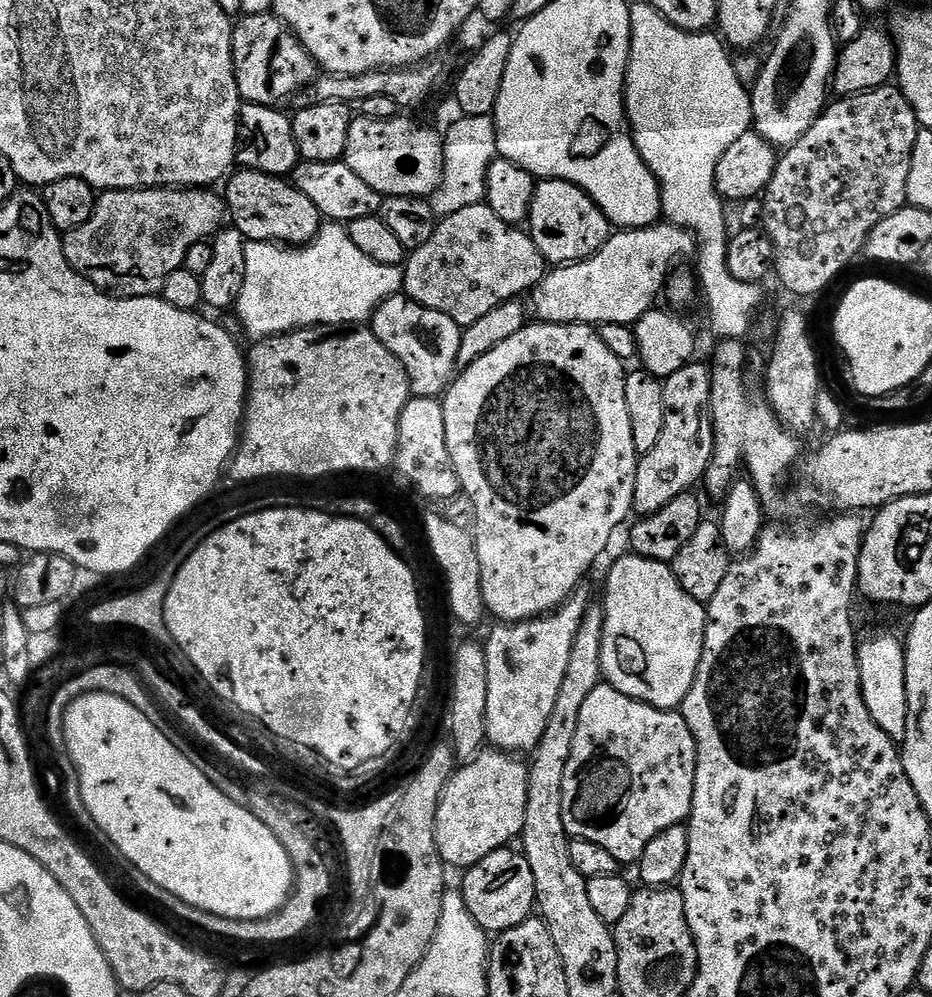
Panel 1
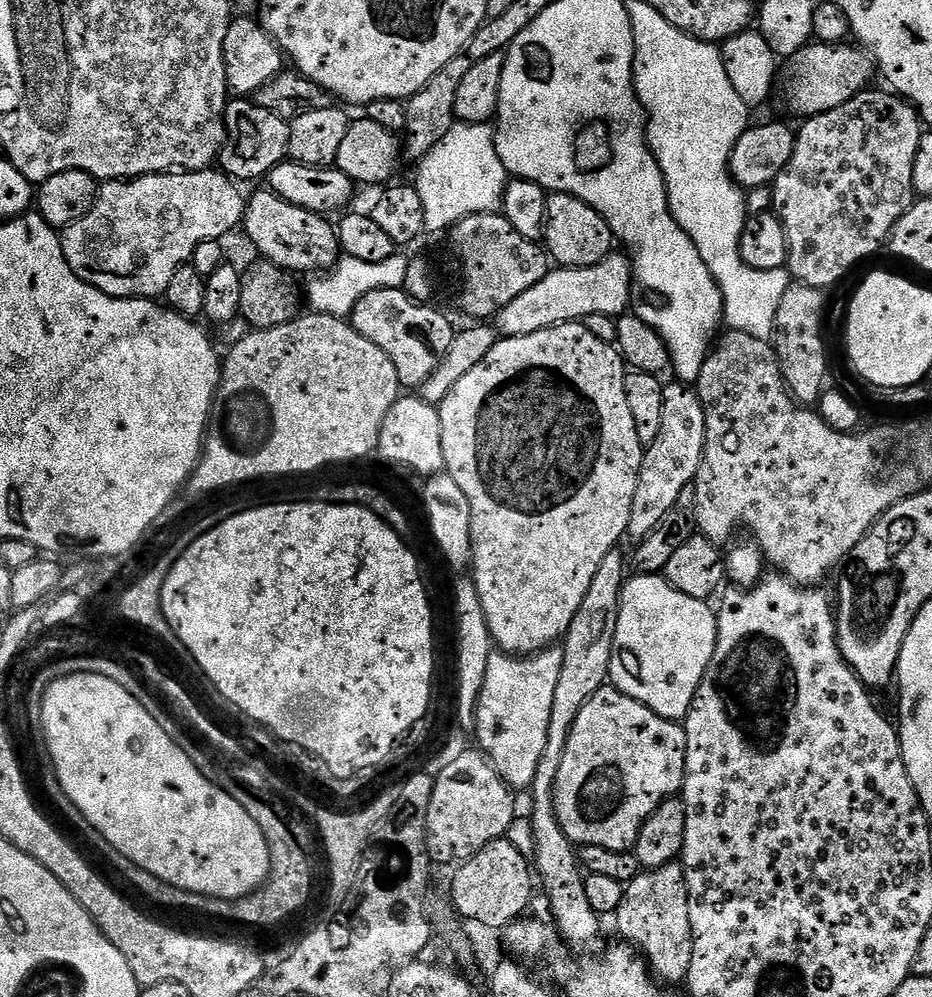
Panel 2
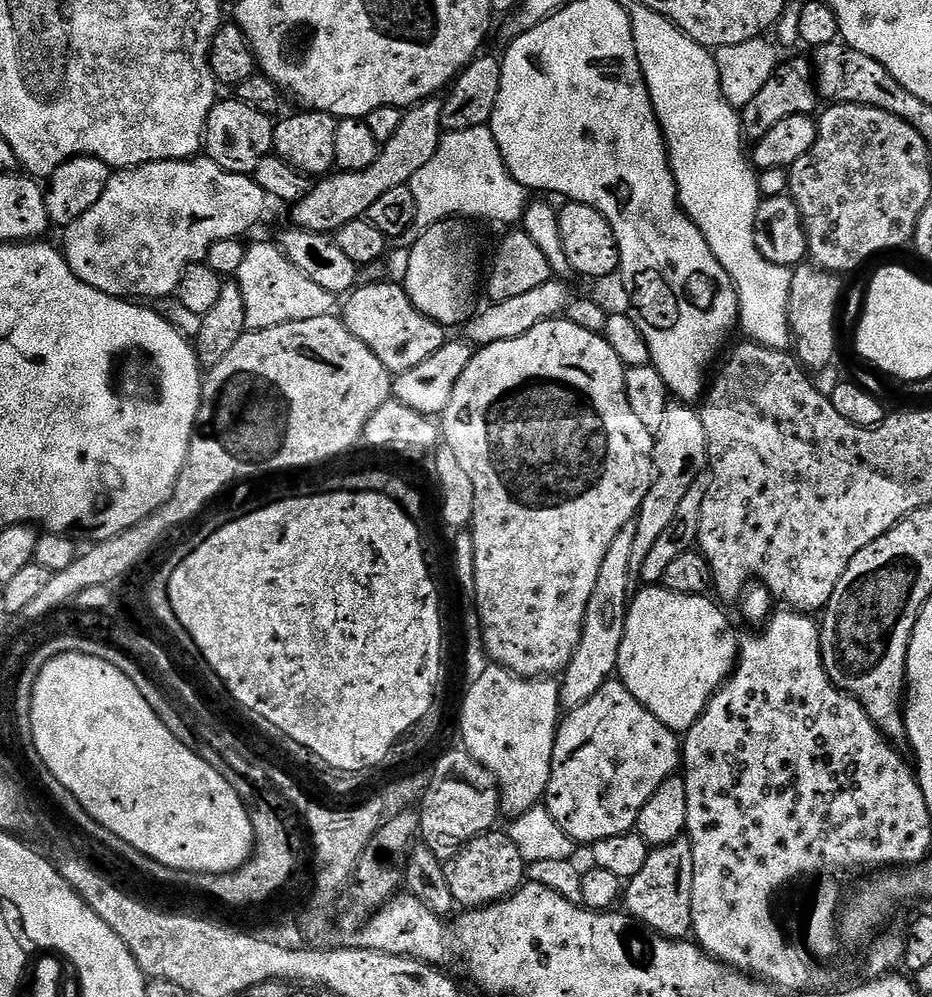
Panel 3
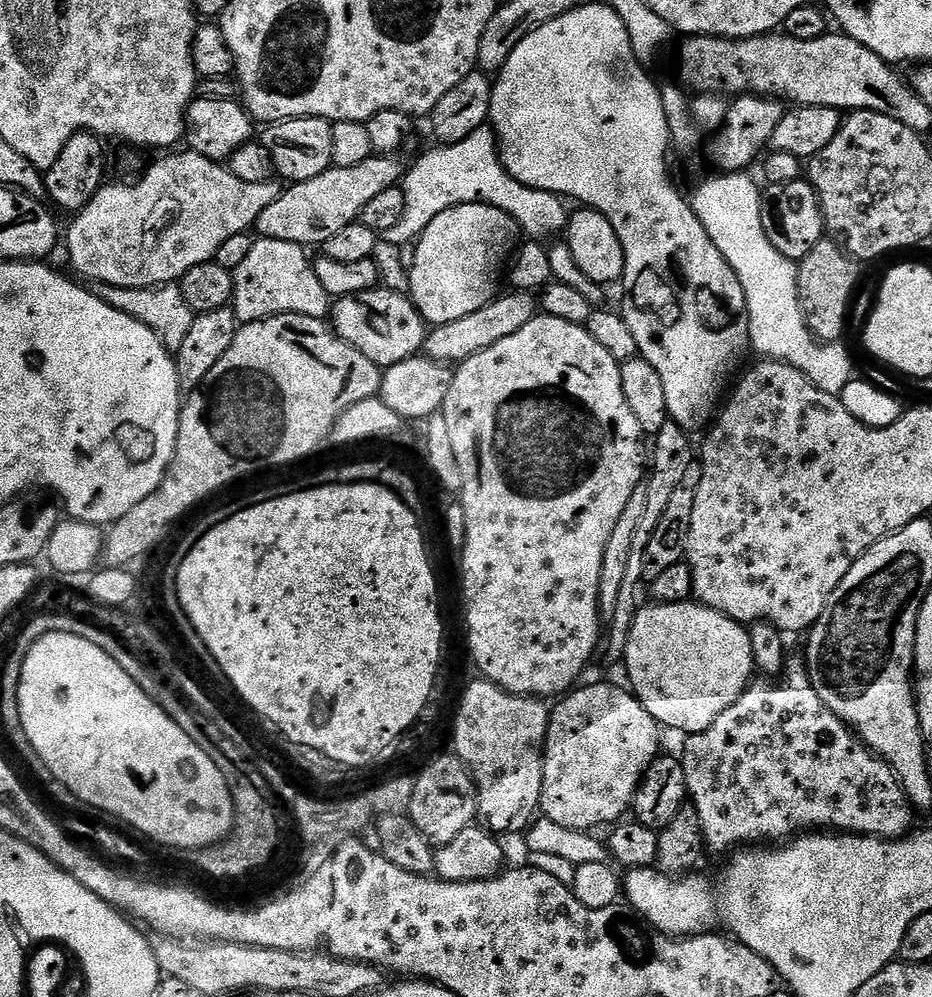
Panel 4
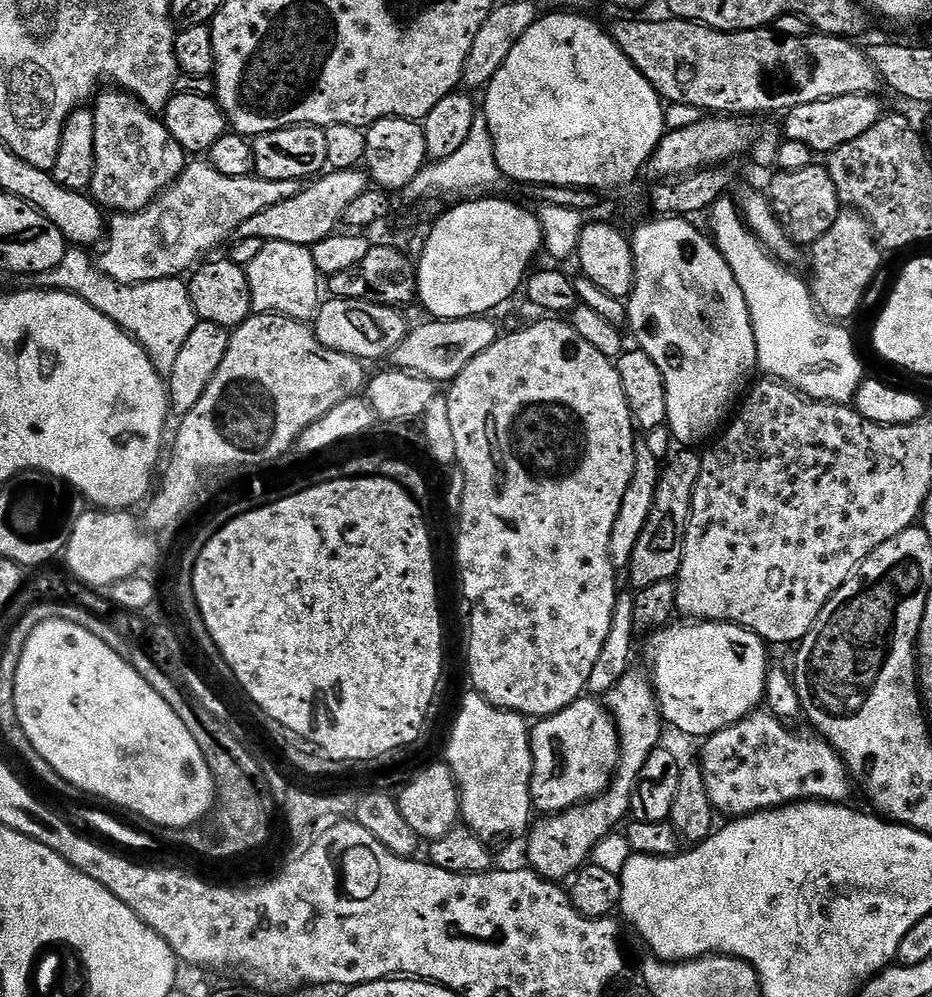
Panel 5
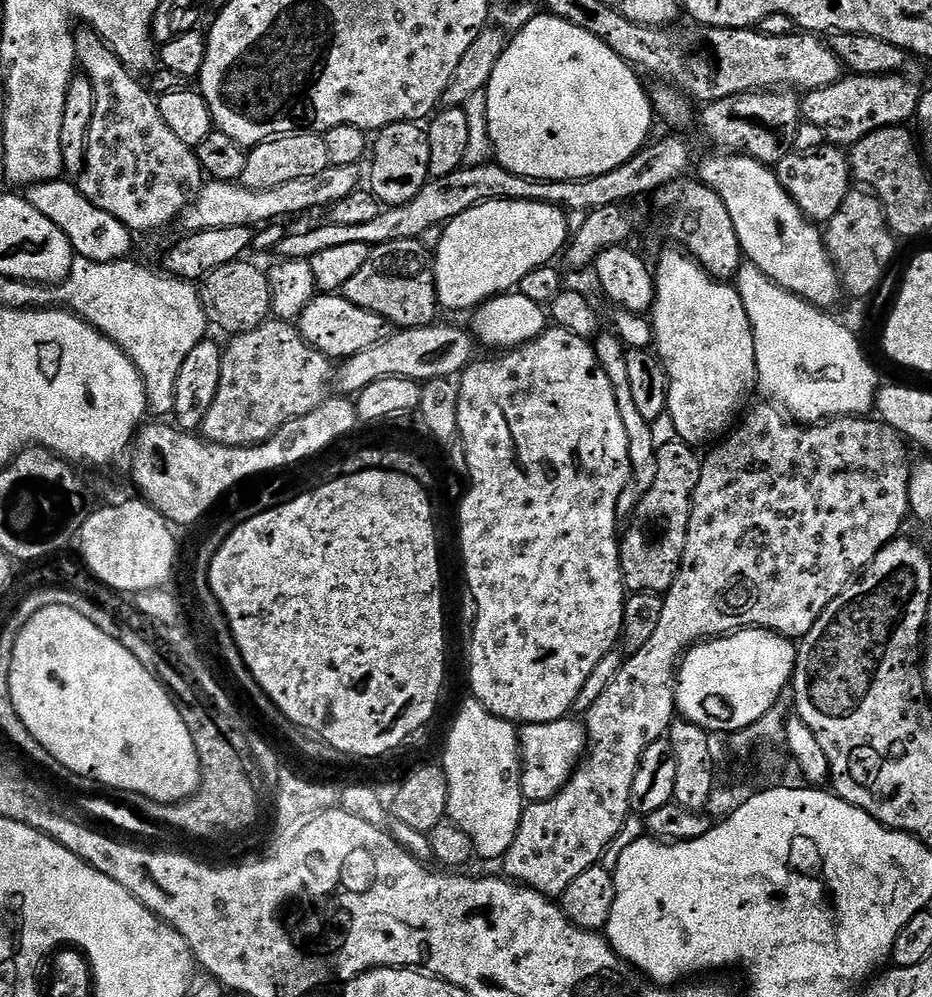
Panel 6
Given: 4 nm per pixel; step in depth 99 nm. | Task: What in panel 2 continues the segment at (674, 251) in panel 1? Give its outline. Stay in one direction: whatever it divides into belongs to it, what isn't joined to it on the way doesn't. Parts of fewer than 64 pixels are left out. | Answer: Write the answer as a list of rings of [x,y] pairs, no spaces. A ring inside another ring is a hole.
[[[610,254],[602,262],[589,268],[557,267],[549,270],[546,278],[526,294],[518,294],[510,306],[506,306],[494,318],[494,327],[501,337],[525,336],[538,330],[553,328],[569,322],[583,322],[590,314],[606,314],[619,318],[629,311],[633,303],[632,261],[627,255]]]

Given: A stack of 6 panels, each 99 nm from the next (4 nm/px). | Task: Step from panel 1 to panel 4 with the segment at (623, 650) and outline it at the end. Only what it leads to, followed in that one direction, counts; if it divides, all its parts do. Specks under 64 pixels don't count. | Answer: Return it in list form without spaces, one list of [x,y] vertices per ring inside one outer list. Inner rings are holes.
[[[652,602],[649,605],[649,608],[648,605],[641,607],[636,613],[626,642],[622,667],[628,671],[627,683],[640,705],[656,719],[657,724],[665,729],[677,728],[683,734],[705,732],[710,726],[714,726],[722,710],[730,710],[730,706],[738,702],[753,679],[748,628],[699,602]]]

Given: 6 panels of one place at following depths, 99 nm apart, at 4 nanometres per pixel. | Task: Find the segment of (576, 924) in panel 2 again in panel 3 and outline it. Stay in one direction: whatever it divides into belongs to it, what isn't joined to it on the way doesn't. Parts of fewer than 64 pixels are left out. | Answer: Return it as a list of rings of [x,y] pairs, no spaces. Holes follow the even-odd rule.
[[[635,527],[623,528],[614,542],[610,542],[610,550],[606,550],[602,566],[598,566],[598,583],[594,586],[594,594],[590,594],[590,606],[586,606],[578,650],[574,650],[574,658],[570,658],[558,680],[561,709],[571,710],[582,706],[582,702],[590,702],[590,698],[594,698],[594,694],[598,694],[598,690],[602,690],[602,686],[617,675],[618,650],[622,650],[630,603],[628,586],[634,580],[634,574],[630,570],[630,557],[634,550],[635,533]]]

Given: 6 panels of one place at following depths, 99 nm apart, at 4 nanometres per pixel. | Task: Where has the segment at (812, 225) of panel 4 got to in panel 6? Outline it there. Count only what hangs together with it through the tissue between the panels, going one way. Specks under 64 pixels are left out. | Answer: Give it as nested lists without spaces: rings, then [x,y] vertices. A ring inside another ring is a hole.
[[[825,146],[813,152],[793,150],[774,165],[774,171],[786,194],[794,198],[798,210],[802,210],[802,214],[813,222],[832,220],[846,194],[854,188],[852,162],[849,153],[840,146]]]

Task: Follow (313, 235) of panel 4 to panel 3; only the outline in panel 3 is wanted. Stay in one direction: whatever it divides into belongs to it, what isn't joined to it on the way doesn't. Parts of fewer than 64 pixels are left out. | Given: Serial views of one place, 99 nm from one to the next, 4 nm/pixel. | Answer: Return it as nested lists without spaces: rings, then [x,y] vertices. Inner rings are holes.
[[[439,99],[421,100],[419,104],[407,109],[402,118],[402,126],[381,147],[366,170],[357,172],[333,171],[323,178],[317,179],[308,189],[308,193],[291,205],[291,223],[298,228],[311,232],[335,234],[346,222],[354,222],[367,217],[370,206],[381,194],[395,190],[397,186],[409,185],[422,166],[430,162],[439,148],[441,137],[446,129],[442,122],[443,103]]]

